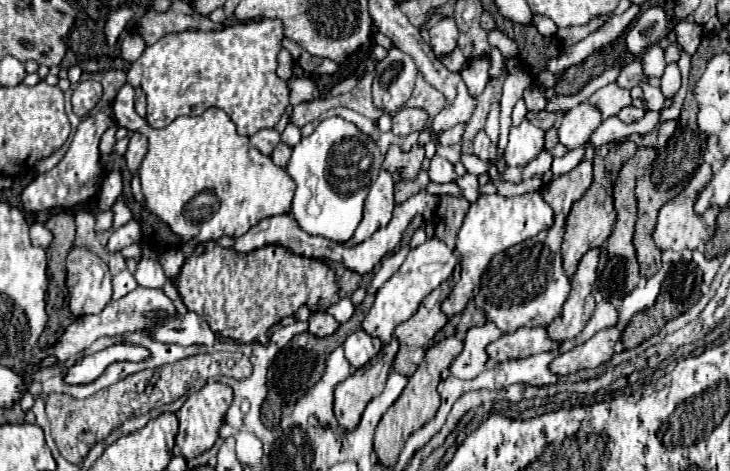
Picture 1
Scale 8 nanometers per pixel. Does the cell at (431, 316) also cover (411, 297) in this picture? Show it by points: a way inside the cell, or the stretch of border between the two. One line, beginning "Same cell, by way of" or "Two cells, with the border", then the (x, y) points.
Two cells, with the border (394, 337), (395, 328), (409, 320), (411, 316), (414, 316), (421, 302), (435, 288), (438, 288), (447, 280)

